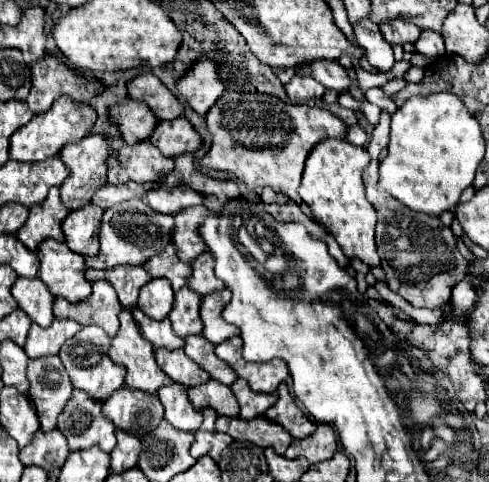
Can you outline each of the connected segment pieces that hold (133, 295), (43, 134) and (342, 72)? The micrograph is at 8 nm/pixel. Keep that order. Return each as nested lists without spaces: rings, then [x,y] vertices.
[[[120,265],[120,269],[86,269],[88,281],[110,281],[120,297],[124,309],[134,309],[138,301],[138,291],[142,285],[152,281],[150,273],[142,265]]]
[[[58,97],[52,107],[36,115],[28,125],[20,127],[12,137],[10,137],[10,159],[16,161],[44,161],[48,157],[54,157],[66,143],[76,143],[88,133],[92,133],[92,127],[96,123],[96,111],[86,105],[72,101],[70,97]]]
[[[314,61],[306,67],[306,71],[326,89],[334,89],[336,93],[346,93],[352,85],[346,69],[336,61]]]

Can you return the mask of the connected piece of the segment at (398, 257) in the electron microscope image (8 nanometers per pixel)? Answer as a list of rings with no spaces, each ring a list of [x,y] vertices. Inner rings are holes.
[[[382,111],[378,127],[372,131],[370,143],[366,151],[370,153],[370,165],[364,169],[364,185],[366,185],[366,199],[378,207],[378,225],[376,225],[376,245],[382,259],[382,269],[388,279],[388,287],[402,295],[412,307],[428,307],[440,309],[446,317],[450,313],[452,303],[452,289],[456,283],[464,279],[470,269],[470,263],[460,255],[456,249],[456,237],[450,227],[442,225],[438,217],[430,217],[426,213],[416,213],[412,209],[398,209],[396,203],[388,193],[376,187],[378,183],[378,157],[380,151],[388,145],[388,131],[390,131],[390,115]]]

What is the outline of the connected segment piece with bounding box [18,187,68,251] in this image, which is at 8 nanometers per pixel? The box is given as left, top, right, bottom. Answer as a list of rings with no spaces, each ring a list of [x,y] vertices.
[[[52,187],[50,193],[48,193],[48,197],[42,203],[30,207],[30,217],[20,227],[18,239],[30,251],[34,251],[38,247],[38,243],[44,241],[44,239],[64,241],[64,233],[62,233],[60,225],[66,219],[66,215],[68,215],[68,209],[60,201],[58,187]]]

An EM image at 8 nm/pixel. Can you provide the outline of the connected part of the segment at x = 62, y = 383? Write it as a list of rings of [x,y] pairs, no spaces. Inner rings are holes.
[[[58,355],[28,363],[30,397],[38,409],[42,431],[56,429],[56,417],[72,397],[72,383]]]

